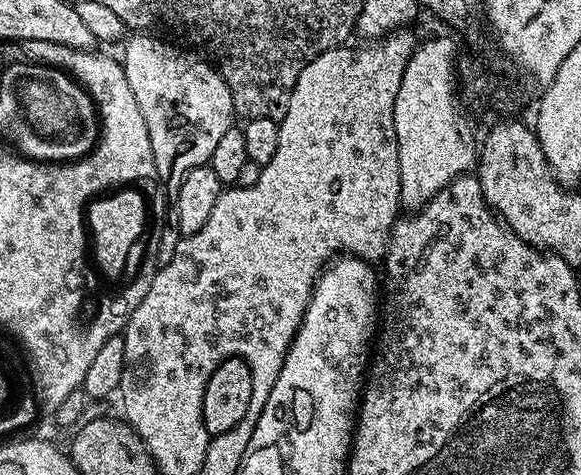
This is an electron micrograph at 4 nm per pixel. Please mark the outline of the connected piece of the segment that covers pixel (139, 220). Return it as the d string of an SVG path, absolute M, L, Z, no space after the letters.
M150 190L150 198L138 198L138 194L126 192L126 194L120 194L120 196L114 196L114 198L94 204L92 210L88 212L88 228L92 232L96 260L102 262L104 272L108 272L112 276L122 272L122 286L118 290L120 296L126 290L131 290L131 286L134 286L130 278L124 278L124 276L130 276L128 255L139 240L146 240L146 236L152 234L156 206L158 206L158 192L156 190Z

